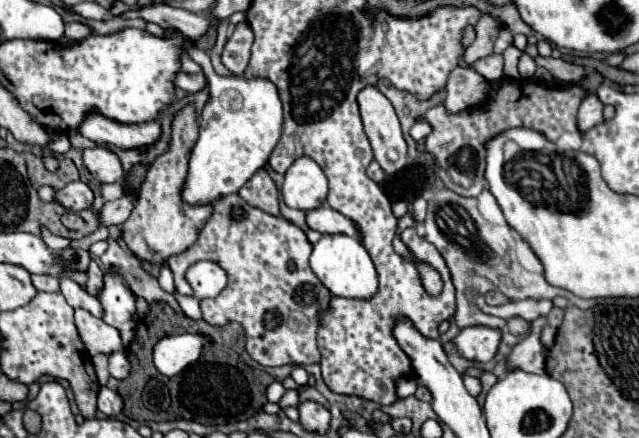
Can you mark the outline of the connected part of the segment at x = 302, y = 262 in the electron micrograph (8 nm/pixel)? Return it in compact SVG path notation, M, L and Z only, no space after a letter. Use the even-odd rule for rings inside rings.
M231 194L213 202L213 214L199 232L197 242L187 252L169 258L167 264L175 276L177 292L193 294L191 286L187 286L185 270L197 260L217 262L227 272L229 282L217 298L201 300L203 320L211 326L239 322L245 332L245 350L261 366L307 366L321 360L315 336L319 318L331 300L329 290L309 266L311 250L313 246L299 226L257 210L239 194ZM233 206L241 206L247 212L247 218L235 222L231 218ZM289 262L295 264L293 270L289 268Z

